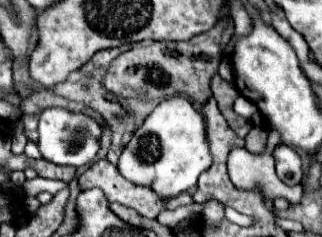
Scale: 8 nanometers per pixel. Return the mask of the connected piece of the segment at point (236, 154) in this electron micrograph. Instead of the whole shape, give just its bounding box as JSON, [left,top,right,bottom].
[228,130,302,204]

